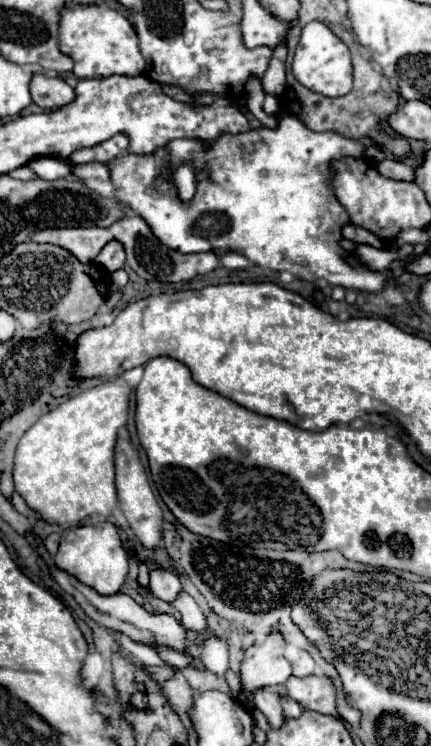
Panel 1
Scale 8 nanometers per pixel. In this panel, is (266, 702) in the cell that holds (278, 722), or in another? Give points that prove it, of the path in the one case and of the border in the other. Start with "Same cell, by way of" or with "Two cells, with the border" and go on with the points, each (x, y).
Same cell, by way of (273, 712)

